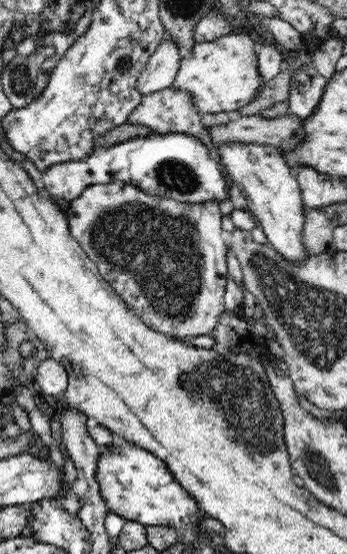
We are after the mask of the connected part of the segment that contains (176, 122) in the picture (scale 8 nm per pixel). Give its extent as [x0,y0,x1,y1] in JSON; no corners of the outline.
[127,86,249,211]

